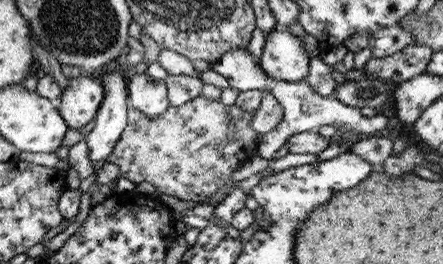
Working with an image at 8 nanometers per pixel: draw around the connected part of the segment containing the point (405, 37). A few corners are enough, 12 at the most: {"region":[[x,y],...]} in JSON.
{"region":[[402,26],[372,34],[372,57],[382,59],[414,43]]}

